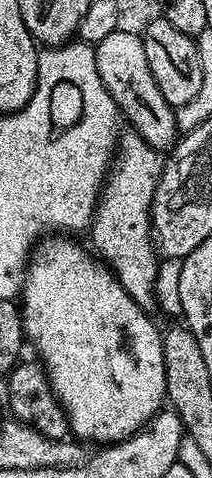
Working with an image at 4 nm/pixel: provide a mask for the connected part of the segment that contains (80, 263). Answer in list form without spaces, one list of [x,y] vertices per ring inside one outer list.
[[[45,237],[34,246],[27,264],[25,282],[21,284],[19,292],[21,324],[25,330],[28,346],[30,348],[33,346],[37,350],[36,358],[43,364],[45,374],[49,376],[51,389],[61,402],[61,408],[65,410],[65,415],[69,419],[70,432],[81,441],[90,439],[93,443],[101,443],[97,445],[112,445],[137,434],[158,411],[162,410],[163,404],[166,402],[162,332],[159,329],[157,331],[156,325],[149,320],[152,319],[150,312],[144,311],[139,305],[135,305],[135,301],[131,301],[127,289],[123,289],[116,274],[100,258],[93,259],[94,252],[92,250],[84,251],[73,239],[76,238]]]

